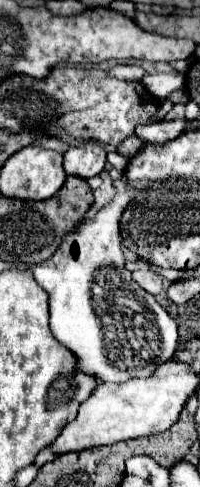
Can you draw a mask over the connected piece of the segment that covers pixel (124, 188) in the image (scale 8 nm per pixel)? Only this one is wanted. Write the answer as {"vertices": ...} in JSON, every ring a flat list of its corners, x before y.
{"vertices":[[120,181,120,183,116,185,116,191,118,191,118,193,116,193,114,201,108,203,102,211,98,211,98,213,96,213,96,219,92,219,92,221,82,221,76,231,72,231,72,233,66,235,66,239,64,239,64,243,60,245,60,249,58,249,48,261,42,261,42,263,38,263,38,265,32,269,34,279,36,279,38,285,48,293,48,299,50,299,50,329,52,329,52,335,56,337,58,343,62,343,64,347,68,347,68,349,74,353,78,369,82,369,82,373,92,373,94,379,98,379,98,383,124,383,124,381,128,381,128,379,132,379,132,377,150,377,150,375,158,369,158,365,162,365,162,363,166,363,168,359,172,359,172,355,174,355,174,351,176,351,176,345,178,345,178,325,176,325,176,321,174,321,174,319,166,313,166,309,154,299,154,295,146,293,140,285,136,285,136,283,132,281,130,271,124,269,124,255,122,255,122,247,120,247,122,243,120,243,120,225,118,225,118,221,120,221,122,211,126,209,126,205,130,203,130,199,134,197,134,189,132,189,126,181]]}

